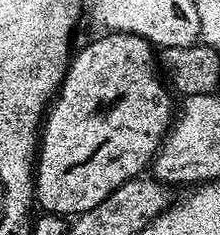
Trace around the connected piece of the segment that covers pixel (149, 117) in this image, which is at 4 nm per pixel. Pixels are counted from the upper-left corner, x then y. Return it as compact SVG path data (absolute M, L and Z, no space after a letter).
M119 31L99 35L102 36L92 40L87 47L79 51L77 48L40 128L34 197L37 206L42 206L41 210L46 213L77 217L88 209L96 209L104 197L120 189L120 185L129 179L139 178L145 172L142 170L151 166L154 154L176 115L175 104L170 104L171 92L160 78L152 44L139 35Z

